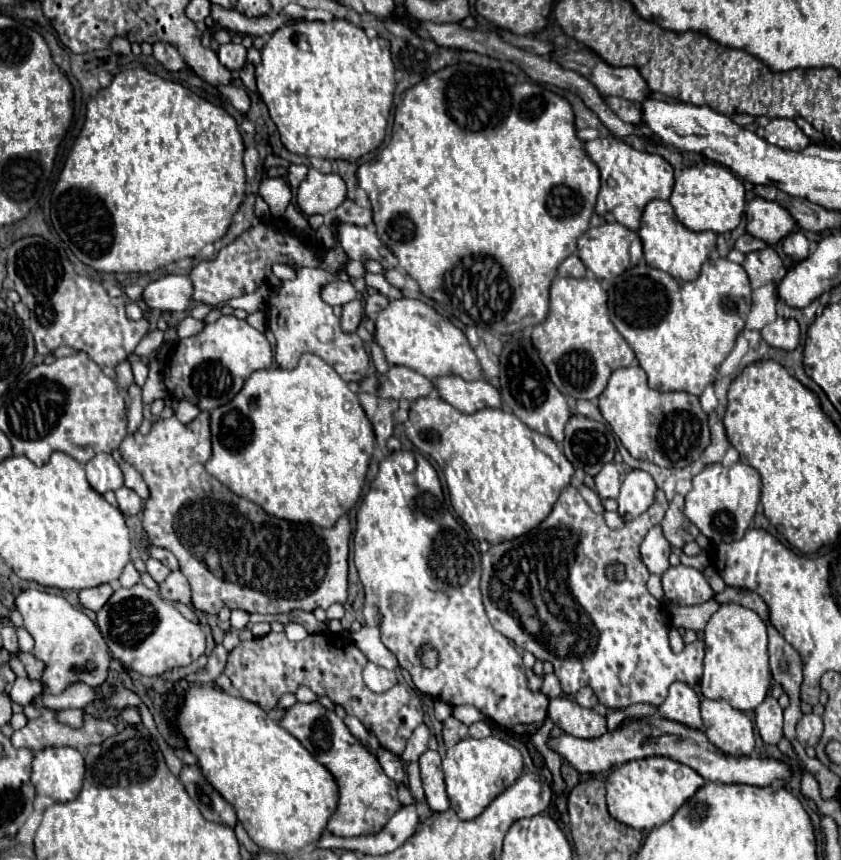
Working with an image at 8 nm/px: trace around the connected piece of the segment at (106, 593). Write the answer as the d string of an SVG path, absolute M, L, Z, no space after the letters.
M98 585L98 587L92 587L92 589L82 589L78 593L80 597L80 605L84 609L90 609L90 611L100 611L102 605L110 599L112 595L112 587L110 585Z

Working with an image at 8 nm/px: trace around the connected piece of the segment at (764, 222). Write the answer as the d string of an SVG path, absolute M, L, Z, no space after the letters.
M754 197L746 205L746 221L748 233L766 241L768 245L774 245L784 239L796 225L792 215L788 215L784 207L760 197Z

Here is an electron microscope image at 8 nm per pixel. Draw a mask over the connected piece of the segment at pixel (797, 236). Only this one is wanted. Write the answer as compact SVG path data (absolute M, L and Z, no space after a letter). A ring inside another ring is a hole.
M790 233L784 239L784 253L796 261L806 259L808 257L808 239L802 233Z

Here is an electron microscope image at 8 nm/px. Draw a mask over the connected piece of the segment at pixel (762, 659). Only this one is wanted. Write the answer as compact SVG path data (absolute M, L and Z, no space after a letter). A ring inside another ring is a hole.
M722 603L720 609L710 617L704 629L706 657L702 695L708 699L726 699L740 711L754 711L766 697L770 687L770 665L768 665L768 637L764 621L738 603Z

